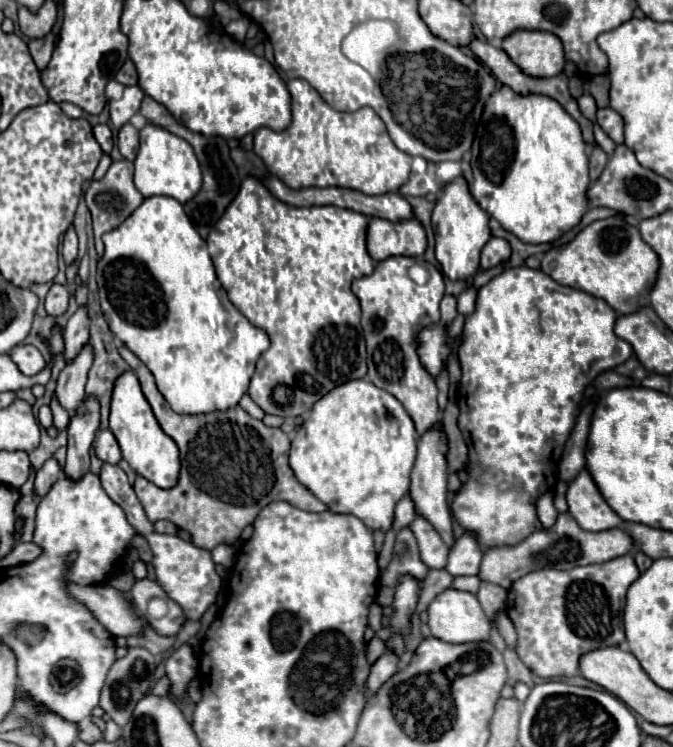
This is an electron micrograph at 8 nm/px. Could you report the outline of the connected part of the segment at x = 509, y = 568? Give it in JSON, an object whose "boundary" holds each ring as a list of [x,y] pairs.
{"boundary":[[[560,512],[556,518],[556,524],[552,528],[540,528],[526,536],[518,544],[504,544],[504,546],[494,546],[484,552],[482,564],[480,564],[480,580],[498,584],[502,588],[510,588],[510,584],[534,570],[544,570],[544,568],[558,568],[558,570],[570,570],[576,566],[586,566],[586,564],[602,564],[612,558],[624,556],[632,552],[632,538],[622,530],[622,528],[612,528],[612,530],[602,530],[602,532],[586,532],[582,530],[576,520],[568,512]]]}

